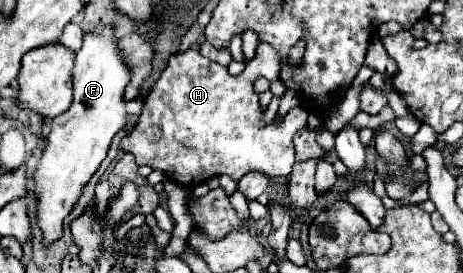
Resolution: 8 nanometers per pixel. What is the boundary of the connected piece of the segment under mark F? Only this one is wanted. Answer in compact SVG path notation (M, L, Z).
M103 25L97 31L85 33L73 69L73 103L69 111L53 119L53 129L47 135L47 147L35 171L35 195L39 199L37 223L43 229L45 245L61 239L63 219L77 203L83 185L105 159L113 135L127 123L123 93L131 81L131 69L117 43L119 37L113 25Z

